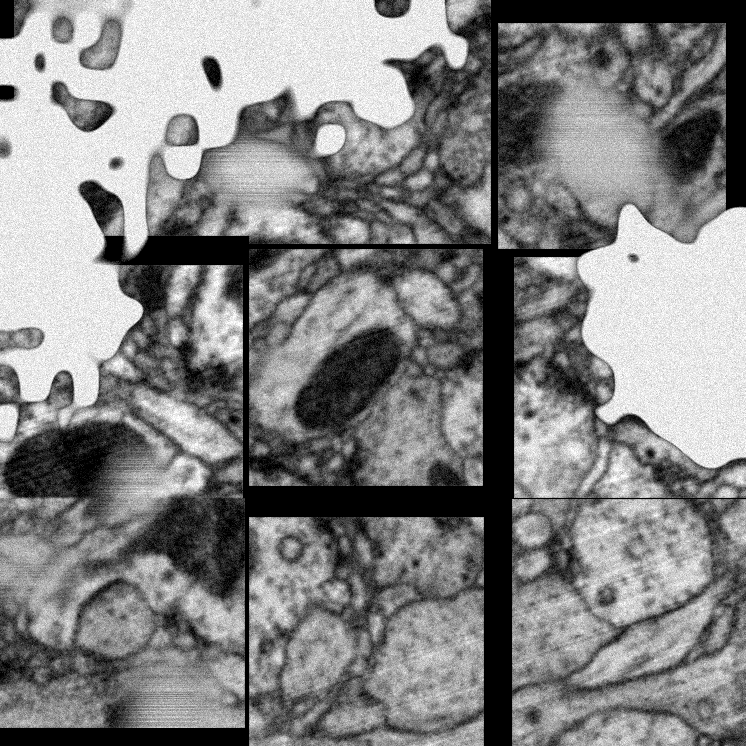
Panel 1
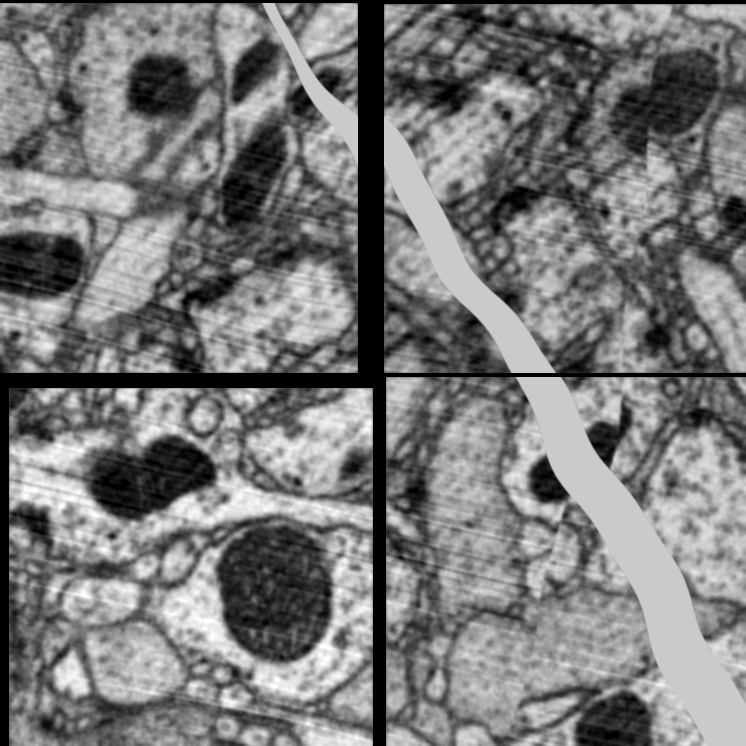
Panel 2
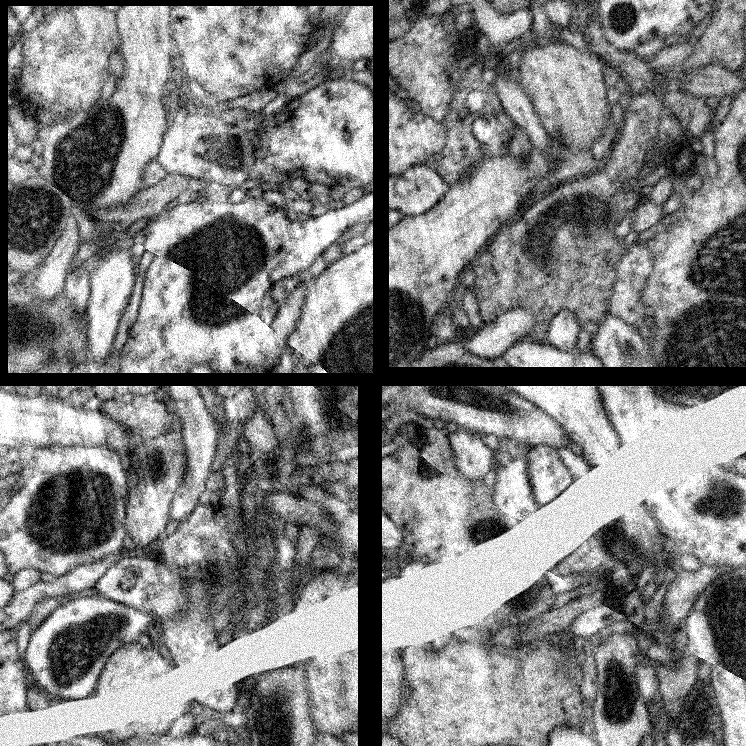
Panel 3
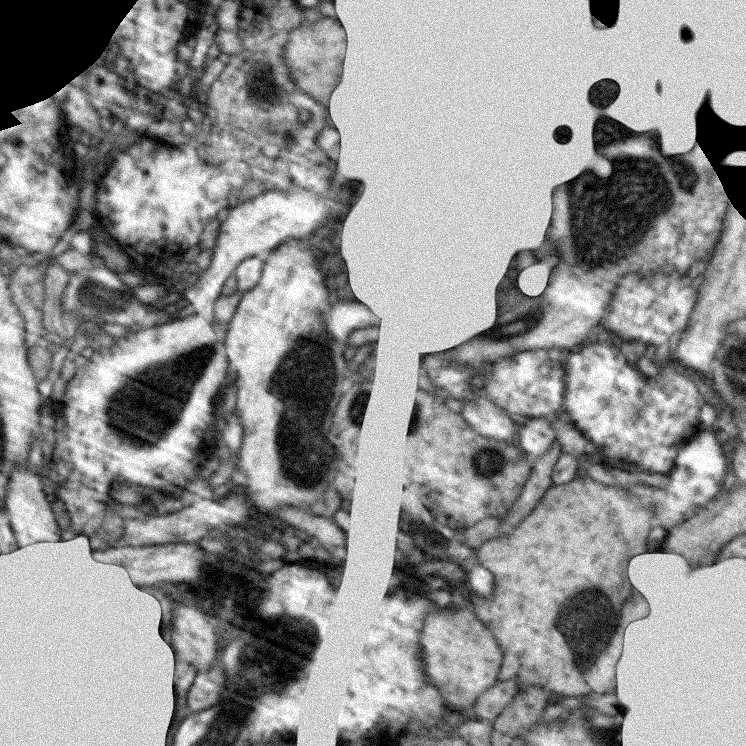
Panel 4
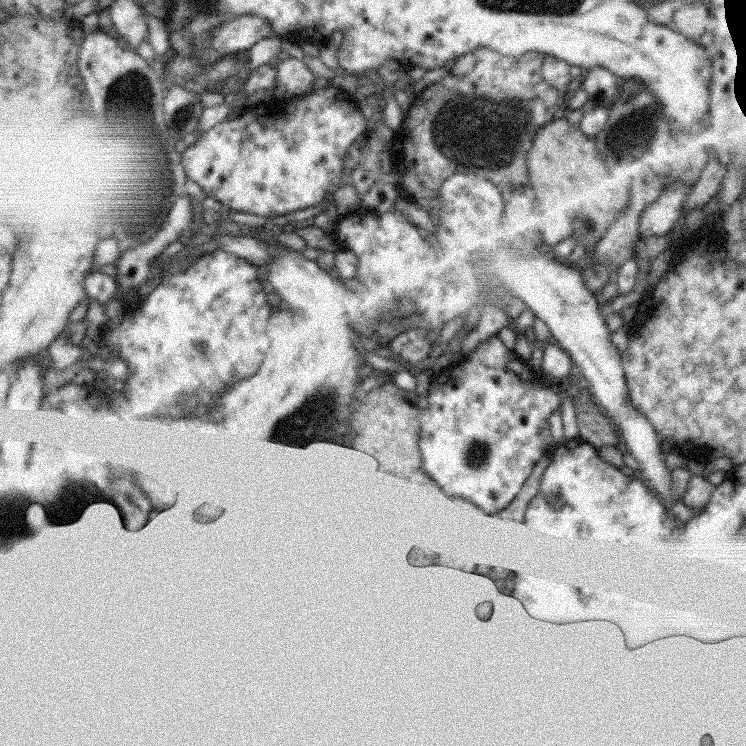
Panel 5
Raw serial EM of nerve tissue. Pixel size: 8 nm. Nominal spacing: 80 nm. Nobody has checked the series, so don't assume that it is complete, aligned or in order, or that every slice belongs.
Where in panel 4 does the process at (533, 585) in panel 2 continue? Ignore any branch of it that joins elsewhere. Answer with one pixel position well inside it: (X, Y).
(538, 436)

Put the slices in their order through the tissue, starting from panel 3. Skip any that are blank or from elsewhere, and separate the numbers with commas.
3, 4, 1, 5, 2

